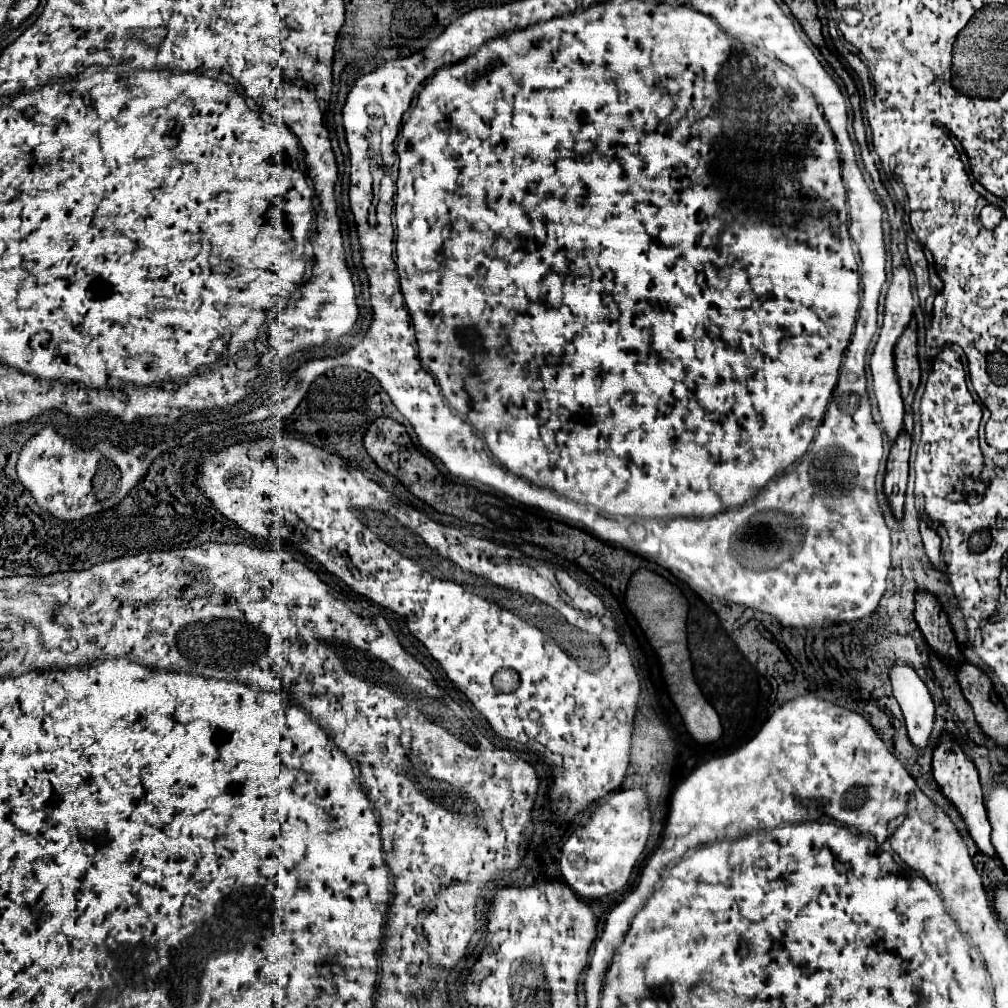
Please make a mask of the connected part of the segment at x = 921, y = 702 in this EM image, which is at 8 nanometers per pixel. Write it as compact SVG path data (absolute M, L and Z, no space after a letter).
M897 663L889 671L889 677L893 683L893 695L901 705L907 723L907 735L919 751L925 751L929 747L929 737L935 723L935 705L927 685L905 663Z

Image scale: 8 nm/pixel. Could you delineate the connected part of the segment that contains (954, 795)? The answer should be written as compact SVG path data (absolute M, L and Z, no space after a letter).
M943 733L941 743L933 751L933 777L935 777L941 793L945 795L945 799L959 811L959 815L965 821L969 835L973 837L979 851L987 857L995 857L995 849L989 841L991 823L987 817L987 809L983 805L983 791L981 791L981 783L979 783L979 773L971 761L971 757L967 757L967 753L959 747L959 743L947 733Z

